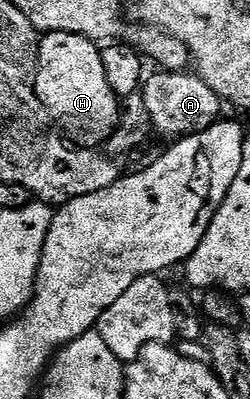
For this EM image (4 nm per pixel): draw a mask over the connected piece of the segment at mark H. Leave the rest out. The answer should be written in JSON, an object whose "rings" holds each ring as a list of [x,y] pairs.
{"rings":[[[65,32],[47,33],[36,54],[36,97],[73,145],[93,150],[107,145],[120,123],[121,101],[106,82],[100,54],[93,41]]]}

